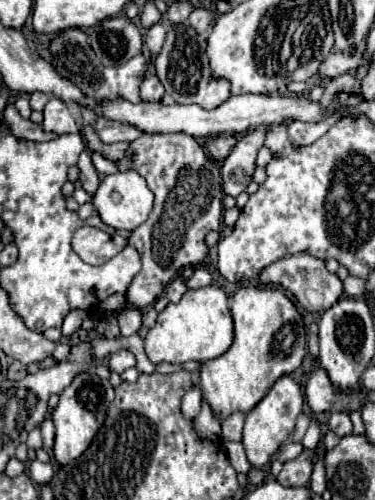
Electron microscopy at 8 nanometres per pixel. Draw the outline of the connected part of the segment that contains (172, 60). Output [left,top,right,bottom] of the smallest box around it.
[155,26,231,110]

